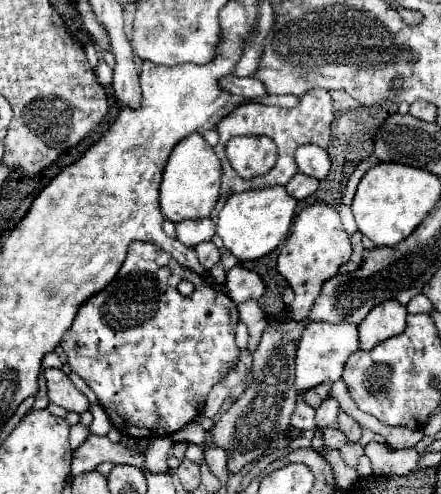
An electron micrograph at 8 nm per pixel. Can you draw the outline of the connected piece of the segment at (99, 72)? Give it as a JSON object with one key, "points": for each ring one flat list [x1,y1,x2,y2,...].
{"points":[[100,58,100,64,98,64,98,68,94,70,96,72,96,76,98,76,98,82,104,86,104,88,110,88,112,86,112,68]]}

